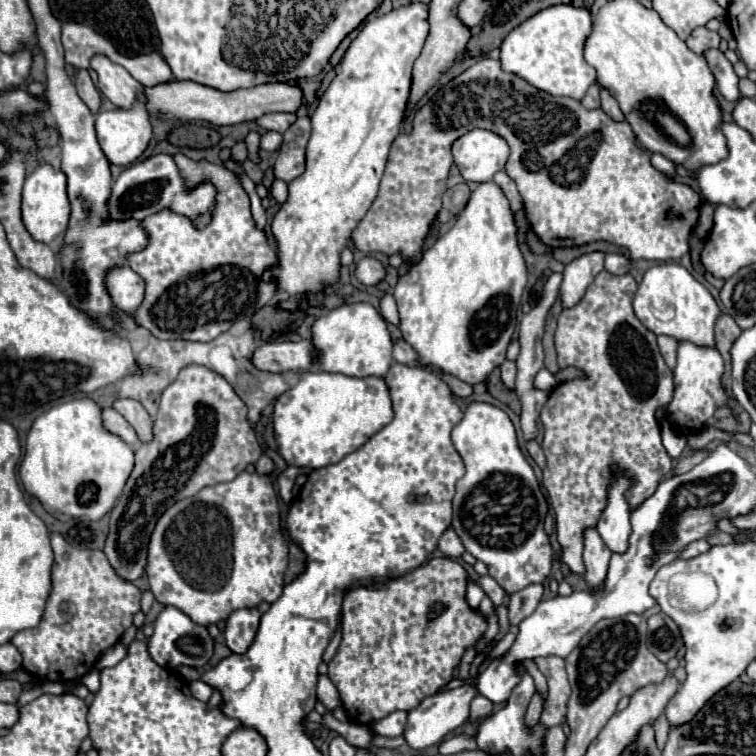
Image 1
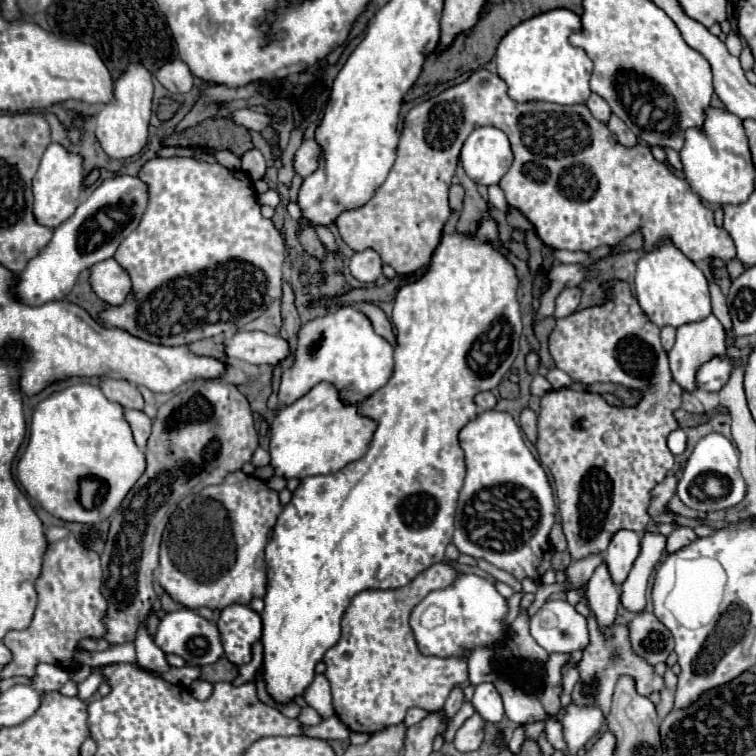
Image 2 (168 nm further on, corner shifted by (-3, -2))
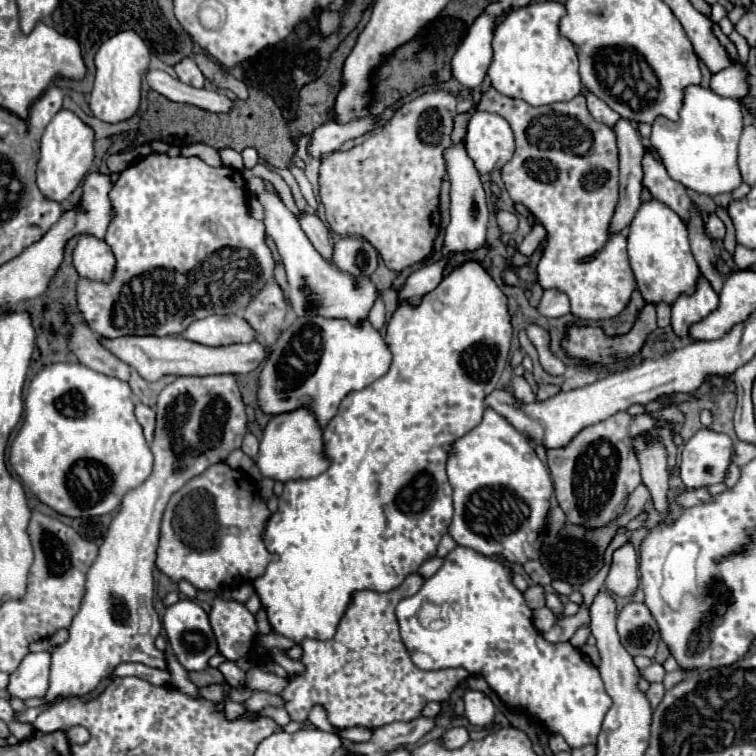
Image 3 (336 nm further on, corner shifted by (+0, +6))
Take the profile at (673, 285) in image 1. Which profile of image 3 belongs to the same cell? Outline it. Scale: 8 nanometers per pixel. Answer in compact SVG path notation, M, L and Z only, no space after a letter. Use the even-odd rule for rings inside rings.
M655 199L641 205L629 227L627 251L637 289L647 303L657 305L665 301L673 305L673 301L677 301L681 293L693 293L693 289L697 287L699 267L689 249L689 231L685 229L679 215L667 205Z

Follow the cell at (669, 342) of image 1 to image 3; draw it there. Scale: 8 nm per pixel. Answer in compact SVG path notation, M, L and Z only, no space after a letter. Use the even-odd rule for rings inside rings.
M659 303L657 305L657 325L665 329L669 327L669 321L671 321L671 307L667 303Z

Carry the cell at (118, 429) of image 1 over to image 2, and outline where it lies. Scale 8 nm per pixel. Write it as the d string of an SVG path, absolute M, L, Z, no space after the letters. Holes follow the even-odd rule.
M138 409L126 411L126 419L132 425L132 433L134 433L136 445L140 449L144 449L146 447L146 441L150 437L150 431L152 431L152 419L148 415L144 415L142 411L138 411Z

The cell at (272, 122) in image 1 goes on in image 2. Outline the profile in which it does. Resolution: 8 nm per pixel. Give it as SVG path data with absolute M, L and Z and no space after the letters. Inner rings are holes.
M236 109L230 113L230 119L236 123L236 125L242 125L250 131L262 131L264 127L272 125L276 119L272 119L270 115L264 115L264 113L256 113L256 111L250 111L250 109Z

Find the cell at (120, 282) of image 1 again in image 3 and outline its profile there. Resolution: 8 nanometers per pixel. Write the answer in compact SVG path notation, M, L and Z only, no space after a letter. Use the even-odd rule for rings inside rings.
M81 235L73 251L73 265L81 277L89 277L91 281L109 281L109 277L113 277L115 257L105 241Z

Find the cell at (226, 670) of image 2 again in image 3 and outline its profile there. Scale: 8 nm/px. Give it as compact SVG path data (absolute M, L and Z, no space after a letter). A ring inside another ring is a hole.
M207 667L207 669L203 669L203 671L191 671L191 673L189 673L189 679L191 679L197 687L205 687L205 685L221 683L221 681L223 681L221 673L219 673L217 669L213 669L213 667Z

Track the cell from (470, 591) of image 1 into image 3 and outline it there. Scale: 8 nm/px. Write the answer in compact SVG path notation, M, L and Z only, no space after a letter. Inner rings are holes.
M455 547L445 557L443 567L433 577L425 579L419 593L397 605L397 619L401 639L417 667L465 667L469 673L485 677L503 703L539 719L549 733L563 735L571 749L597 741L601 721L611 707L611 699L605 693L597 667L591 667L583 659L581 651L577 651L571 643L551 645L543 639L543 635L533 627L531 609L527 607L521 591L511 583L511 571L501 561L475 553L467 547Z

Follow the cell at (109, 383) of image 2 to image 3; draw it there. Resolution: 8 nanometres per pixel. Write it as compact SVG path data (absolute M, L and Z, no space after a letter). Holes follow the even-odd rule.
M71 315L71 323L73 333L69 337L69 347L79 357L79 361L97 373L117 377L119 381L129 381L131 367L115 357L111 351L107 351L99 343L99 337L87 325L83 325L77 315Z

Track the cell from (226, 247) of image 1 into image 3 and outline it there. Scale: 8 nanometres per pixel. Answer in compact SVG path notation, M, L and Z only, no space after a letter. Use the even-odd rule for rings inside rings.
M151 153L121 171L111 191L117 211L105 241L113 249L117 267L109 283L85 285L77 281L77 307L87 325L103 337L123 335L179 335L193 321L209 315L233 315L273 279L275 261L265 239L265 223L253 219L247 207L243 173L233 167L211 167L199 157L169 157Z

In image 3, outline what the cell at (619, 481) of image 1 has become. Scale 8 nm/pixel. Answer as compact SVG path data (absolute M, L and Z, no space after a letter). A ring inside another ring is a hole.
M625 541L619 549L613 551L613 561L605 579L605 587L621 597L635 593L637 581L637 553L631 541Z

